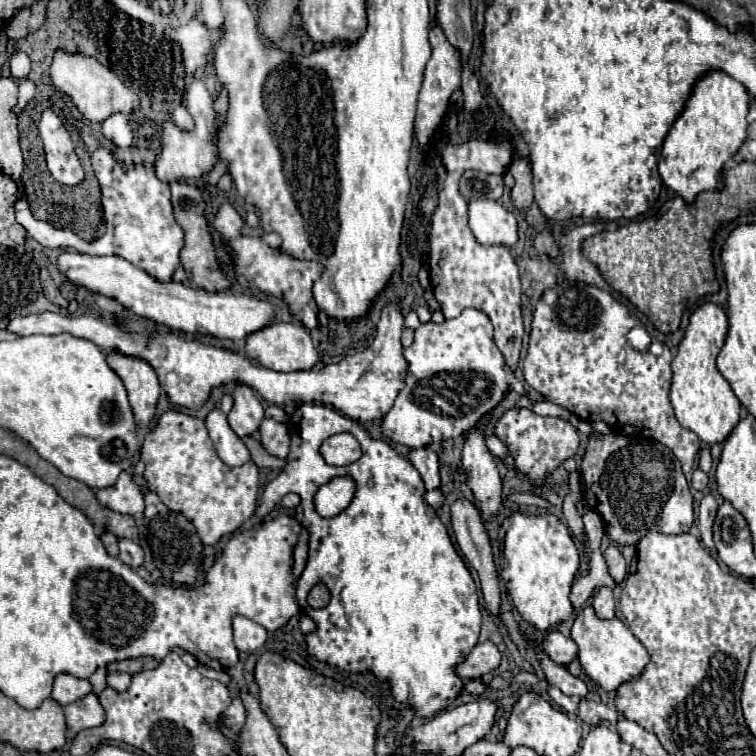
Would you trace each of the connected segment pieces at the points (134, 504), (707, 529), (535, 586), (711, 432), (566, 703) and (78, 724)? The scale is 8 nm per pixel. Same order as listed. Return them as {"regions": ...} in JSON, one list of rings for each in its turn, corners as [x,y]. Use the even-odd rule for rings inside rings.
{"regions":[[[[122,471],[118,481],[112,487],[104,487],[96,491],[96,499],[110,507],[112,511],[118,513],[126,513],[126,515],[134,515],[134,513],[142,513],[144,509],[144,499],[142,493],[138,489],[138,485],[134,483],[132,475]]],[[[704,495],[704,499],[700,501],[700,507],[698,507],[698,527],[700,527],[700,533],[702,533],[702,543],[714,553],[714,541],[712,541],[712,523],[714,523],[714,517],[716,517],[716,509],[718,509],[718,503],[714,499],[714,495]]],[[[512,513],[506,517],[500,535],[504,537],[500,543],[500,573],[522,619],[540,631],[568,619],[574,611],[568,595],[580,567],[580,551],[560,519],[554,515]]],[[[704,303],[696,307],[688,319],[688,327],[682,343],[678,345],[678,353],[672,359],[672,387],[670,387],[670,403],[674,407],[676,419],[682,427],[694,431],[704,443],[714,445],[726,439],[726,433],[734,429],[740,421],[740,401],[734,395],[730,383],[716,369],[716,357],[722,349],[722,341],[726,339],[728,317],[720,305]]],[[[550,685],[548,687],[548,695],[566,711],[566,713],[570,713],[570,715],[578,715],[578,703],[576,703],[576,699],[572,699],[572,697],[568,697],[568,695],[564,695],[560,689],[556,689],[554,685]]],[[[88,693],[86,697],[66,705],[64,715],[66,715],[68,729],[74,733],[78,733],[82,729],[98,727],[104,721],[104,709],[102,709],[102,705],[94,693]]]]}

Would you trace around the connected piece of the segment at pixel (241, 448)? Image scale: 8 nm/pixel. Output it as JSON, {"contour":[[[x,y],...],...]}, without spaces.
{"contour":[[[214,407],[208,415],[206,415],[206,429],[208,435],[214,443],[214,449],[218,453],[218,457],[226,463],[226,465],[242,465],[250,459],[250,453],[244,445],[244,441],[230,429],[228,421],[226,421],[226,413],[222,413],[218,407]]]}

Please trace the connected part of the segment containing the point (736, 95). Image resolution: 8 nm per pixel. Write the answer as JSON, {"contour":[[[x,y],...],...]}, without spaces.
{"contour":[[[712,69],[696,81],[662,145],[658,169],[668,189],[684,197],[684,201],[694,201],[694,193],[702,189],[718,189],[718,169],[724,169],[724,163],[746,139],[748,103],[746,87],[720,69]]]}

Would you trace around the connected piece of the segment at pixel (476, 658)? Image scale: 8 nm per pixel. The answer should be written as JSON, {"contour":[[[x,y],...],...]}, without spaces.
{"contour":[[[490,641],[478,643],[470,651],[470,655],[456,665],[456,675],[460,679],[476,679],[494,671],[498,663],[500,663],[500,651],[496,649],[496,645]]]}

